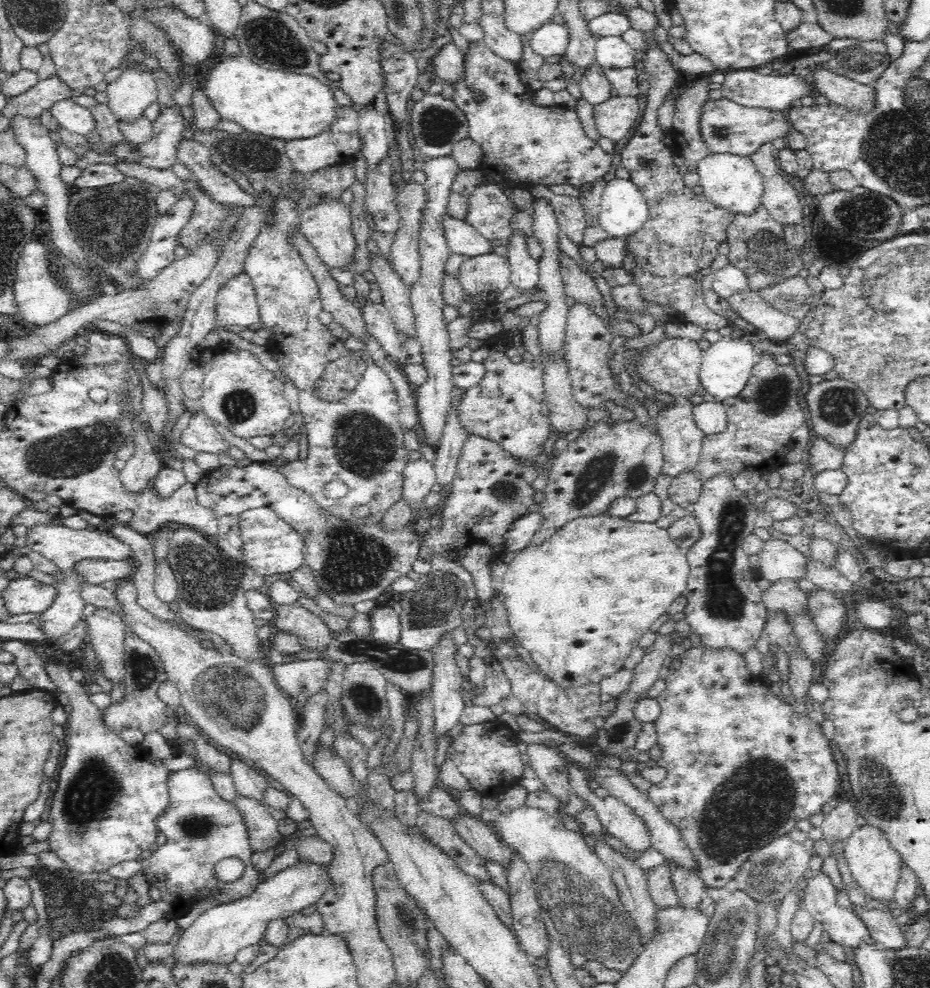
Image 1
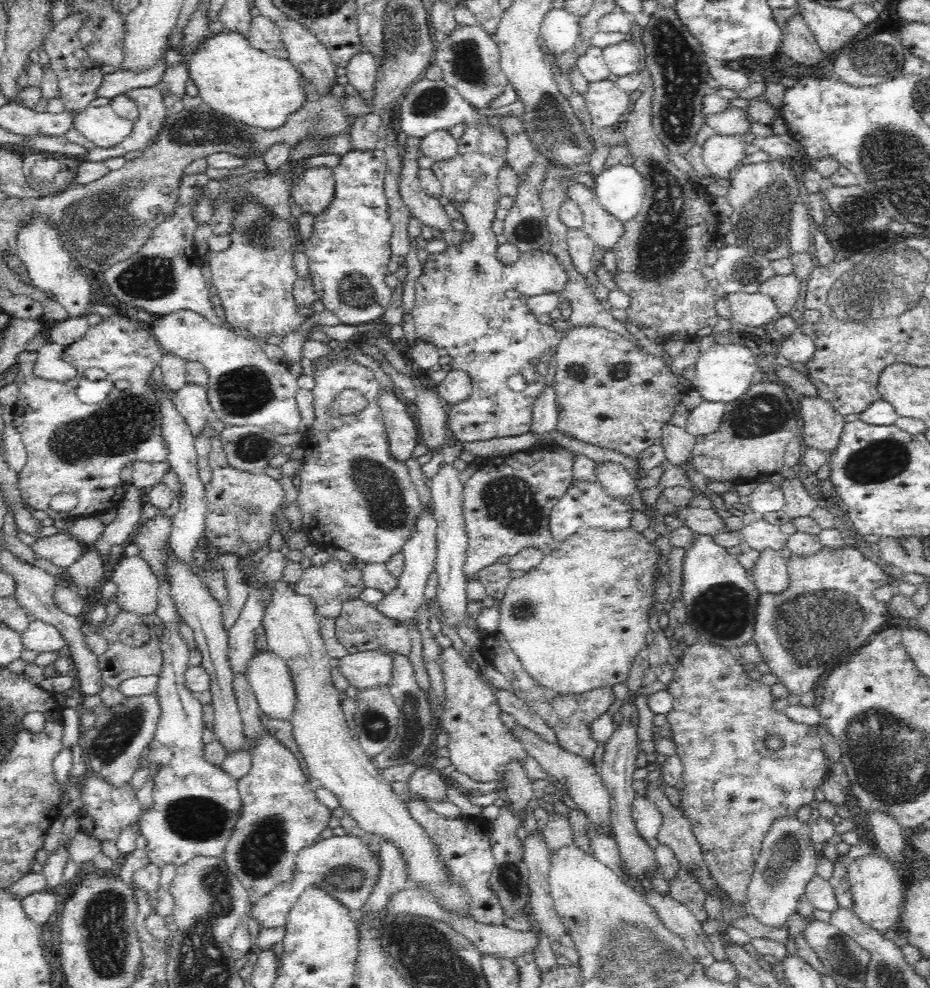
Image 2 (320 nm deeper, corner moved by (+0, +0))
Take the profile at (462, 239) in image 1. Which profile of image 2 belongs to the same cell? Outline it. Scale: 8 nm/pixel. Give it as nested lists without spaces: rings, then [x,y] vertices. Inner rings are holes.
[[[420,138],[406,139],[404,145],[403,170],[401,173],[400,194],[402,200],[410,207],[411,215],[417,218],[426,228],[434,232],[446,232],[452,228],[452,218],[446,214],[444,205],[425,194],[418,181]]]

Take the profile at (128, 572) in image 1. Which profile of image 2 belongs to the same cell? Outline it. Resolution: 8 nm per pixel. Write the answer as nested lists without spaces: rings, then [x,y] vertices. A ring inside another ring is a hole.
[[[65,532],[55,536],[43,536],[31,546],[38,558],[44,558],[67,571],[81,560],[88,548],[86,544]]]

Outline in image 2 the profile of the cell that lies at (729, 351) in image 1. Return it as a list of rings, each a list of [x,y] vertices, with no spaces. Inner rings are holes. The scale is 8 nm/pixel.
[[[716,341],[704,352],[700,353],[695,364],[693,388],[708,402],[732,402],[740,398],[752,384],[752,374],[759,368],[756,356],[748,346],[742,344],[724,344]]]

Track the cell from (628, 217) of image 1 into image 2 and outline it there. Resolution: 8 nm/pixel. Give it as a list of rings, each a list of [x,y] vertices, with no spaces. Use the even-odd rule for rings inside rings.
[[[618,164],[597,176],[594,193],[611,217],[626,224],[640,212],[645,201],[644,179],[634,167]]]

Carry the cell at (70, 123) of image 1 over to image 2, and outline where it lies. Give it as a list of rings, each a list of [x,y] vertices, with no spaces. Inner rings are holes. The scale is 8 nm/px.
[[[88,106],[73,116],[73,125],[86,140],[96,147],[113,147],[126,138],[134,122],[128,122],[114,113],[109,106]]]

